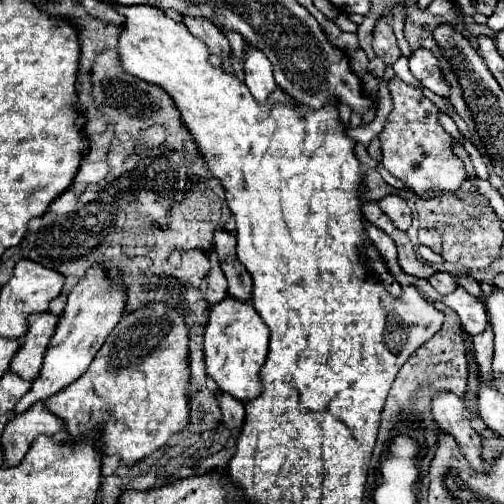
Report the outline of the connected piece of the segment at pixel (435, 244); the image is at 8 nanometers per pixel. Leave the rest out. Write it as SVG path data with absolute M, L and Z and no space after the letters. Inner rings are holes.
M420 230L418 232L418 242L422 244L422 246L428 246L428 248L432 248L434 252L440 252L442 250L442 244L440 244L440 236L438 236L438 232L436 230Z

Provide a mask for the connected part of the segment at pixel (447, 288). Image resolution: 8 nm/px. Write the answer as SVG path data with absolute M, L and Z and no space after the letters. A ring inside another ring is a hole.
M438 272L438 274L434 274L432 278L428 278L428 282L438 290L438 294L442 294L442 296L446 296L446 294L450 294L450 292L454 292L456 288L458 288L458 282L456 282L456 278L452 276L452 274L448 274L448 272Z

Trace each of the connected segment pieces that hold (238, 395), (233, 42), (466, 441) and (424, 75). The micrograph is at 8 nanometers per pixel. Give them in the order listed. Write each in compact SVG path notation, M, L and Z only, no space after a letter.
M226 296L220 304L210 306L204 332L204 364L206 374L218 384L220 392L234 396L240 402L248 402L262 392L258 370L262 370L266 362L268 336L266 324L258 314L254 314L254 306L250 306L250 302Z
M222 30L222 32L228 38L228 42L232 46L232 52L240 60L240 64L244 64L244 38L240 34L234 34L234 32L228 32L228 30Z
M440 392L432 400L432 414L438 428L444 434L454 436L458 448L462 450L464 458L476 472L488 472L484 458L482 458L482 438L470 426L472 414L464 406L464 402L454 396L452 392Z
M416 50L410 56L410 72L414 74L416 80L420 80L428 90L434 94L448 98L450 96L450 86L446 84L438 58L430 50Z

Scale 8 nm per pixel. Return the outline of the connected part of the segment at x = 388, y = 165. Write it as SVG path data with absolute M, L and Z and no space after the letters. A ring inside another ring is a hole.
M392 78L388 82L388 90L394 108L384 124L384 130L380 132L384 168L396 178L404 180L416 194L424 194L428 190L456 192L466 180L464 164L454 154L450 134L442 128L438 120L438 108L422 94L420 88L410 86L400 78Z

